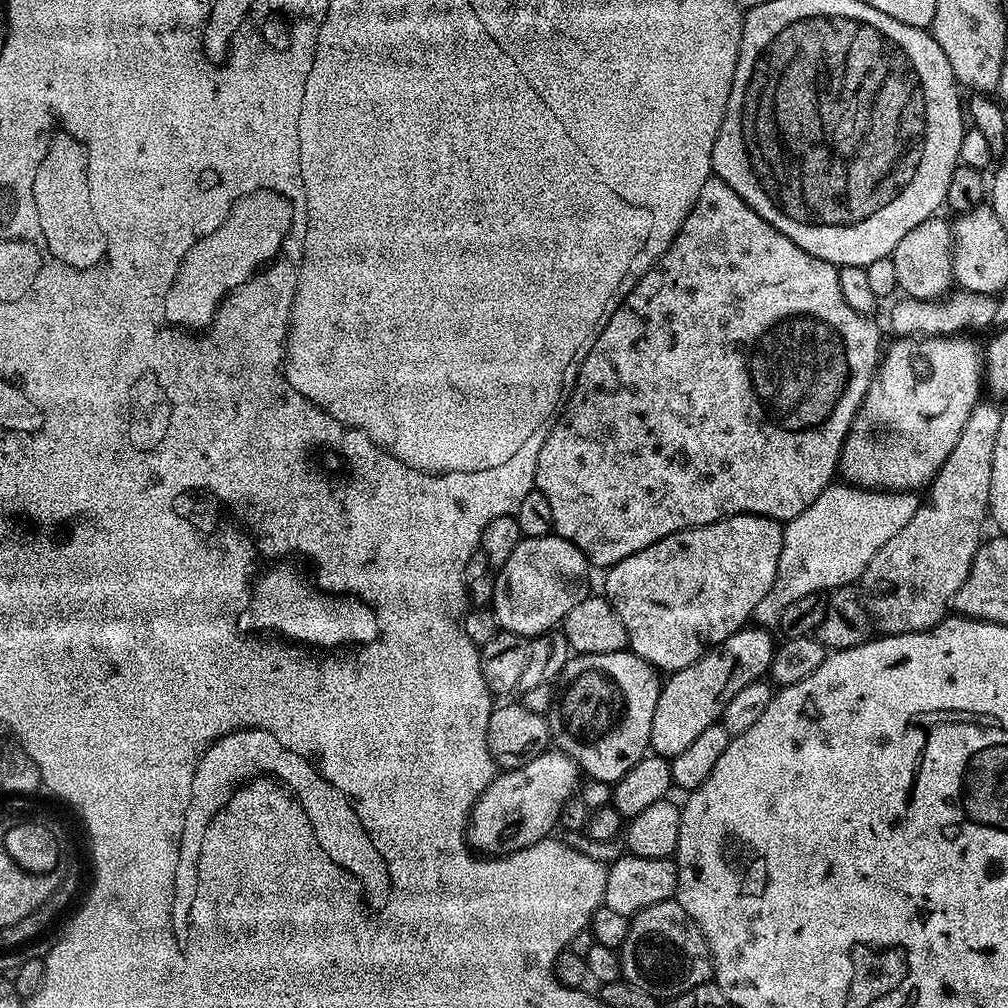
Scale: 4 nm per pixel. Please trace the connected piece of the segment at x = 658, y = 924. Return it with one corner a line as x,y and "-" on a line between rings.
675,900
658,902
631,917
626,942
619,948
620,974
628,983
657,998
671,998
713,979
710,946
702,930

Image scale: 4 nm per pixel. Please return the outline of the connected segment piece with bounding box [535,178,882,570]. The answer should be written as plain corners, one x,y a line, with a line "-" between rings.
709,178
674,242
665,247
660,261
636,283
632,293
614,310
602,334
598,334
598,342
594,342
580,364
572,395
538,454
535,487
550,502
555,535
578,546
589,565
597,564
601,570
607,570
622,562
622,558
630,558
630,554
638,554
638,550
684,528
698,528
737,514
771,516
781,522
802,514
833,483
844,439
852,430
882,359
877,321
858,314
842,298
839,273
837,265
806,254
802,246
770,226
726,182

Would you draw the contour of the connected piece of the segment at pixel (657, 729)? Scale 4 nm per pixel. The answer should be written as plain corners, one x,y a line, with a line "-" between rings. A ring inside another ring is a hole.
745,626
740,631
735,632
730,638
726,638
719,646
699,656
693,664
680,668
671,673
661,683
658,694
658,706
654,706
654,722
650,722
650,748
655,755
671,758
682,754
693,744
694,738
698,734
706,731
706,726
721,723
726,706
742,686
750,686
755,680
767,677
772,666
772,656
775,655
778,647
777,641
772,641
772,636
767,632
767,627

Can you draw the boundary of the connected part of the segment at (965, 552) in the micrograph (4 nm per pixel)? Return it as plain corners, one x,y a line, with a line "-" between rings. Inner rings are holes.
987,402
974,406
962,434
958,434
958,446
950,450
950,458
927,489
928,501
924,500
910,522
870,558
858,584
868,591
868,614
881,633
924,632
949,615
954,594
966,582
982,543
980,527
989,515
992,455
994,442
998,442
1000,413
999,407

